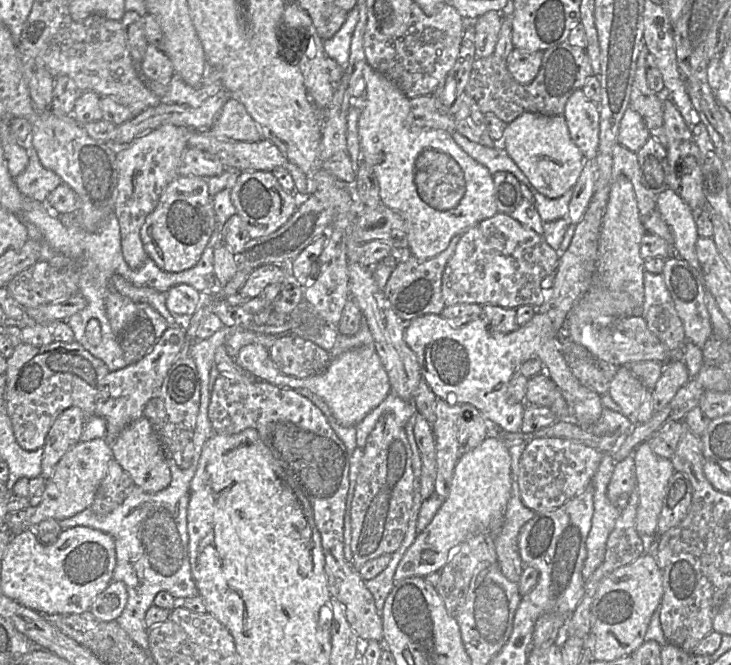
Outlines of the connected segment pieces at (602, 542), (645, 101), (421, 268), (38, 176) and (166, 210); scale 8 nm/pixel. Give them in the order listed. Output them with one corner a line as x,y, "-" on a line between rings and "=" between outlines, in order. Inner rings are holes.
603,453
598,470
592,480
594,511
591,529
586,540
587,557
582,569
582,576
585,580
603,562
607,539
620,515
620,510
607,497
607,487
613,475
615,463
612,453
=
643,45
637,61
630,108
635,110
643,118
650,135
666,148
667,138
663,120
664,98
663,95
657,95
648,87
646,78
646,58
648,55
649,50
646,45
=
454,236
448,247
431,259
418,259
410,253
396,253
399,255
399,262
384,288
384,294
404,323
426,314
441,315
446,306
442,296
442,276
460,236
=
29,144
26,150
29,162
26,169
14,178
15,184
23,196
46,203
48,195
62,183
62,180
41,165
37,152
=
179,175
167,185
156,208
146,217
140,238
145,252
162,271
179,273
197,264
213,233
215,221
207,179

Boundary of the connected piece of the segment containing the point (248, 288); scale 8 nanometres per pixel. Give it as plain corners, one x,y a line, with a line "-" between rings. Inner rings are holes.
263,265
254,269
238,294
242,298
253,299
261,296
265,287
274,283
284,283
291,278
288,268
276,265

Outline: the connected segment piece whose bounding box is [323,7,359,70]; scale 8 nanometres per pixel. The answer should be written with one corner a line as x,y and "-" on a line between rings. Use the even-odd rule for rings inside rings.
354,7
348,12
344,24
337,33
332,38
323,41
325,56
336,61
343,70
349,63
351,39
358,20
359,10

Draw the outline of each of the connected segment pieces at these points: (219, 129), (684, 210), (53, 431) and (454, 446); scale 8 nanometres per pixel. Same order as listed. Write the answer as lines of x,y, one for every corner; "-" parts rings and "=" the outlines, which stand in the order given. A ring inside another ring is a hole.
229,97
209,130
219,139
250,143
263,140
258,125
247,113
244,106
232,97
=
672,189
656,196
657,210
673,235
673,254
686,260
701,272
696,254
699,237
692,208
=
80,408
64,410
53,423
44,445
41,476
47,481
62,457
81,440
85,425
=
437,398
436,420
431,426
436,445
435,493
444,500
449,495
454,469
460,458
458,441
460,410
460,404
449,405

